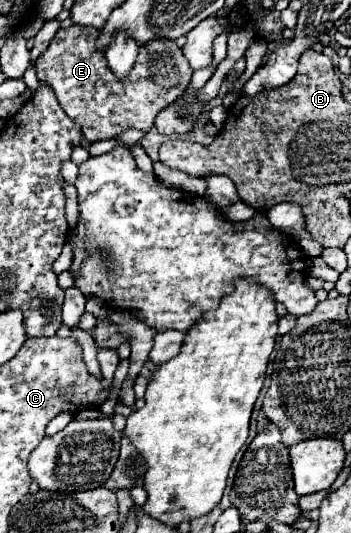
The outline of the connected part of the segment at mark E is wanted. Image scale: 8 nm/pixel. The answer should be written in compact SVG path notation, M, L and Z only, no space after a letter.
M72 24L66 30L58 30L50 46L34 62L38 78L52 86L62 110L82 128L88 142L110 140L126 128L138 128L148 132L154 124L156 114L182 96L192 78L192 68L188 66L182 50L172 40L154 40L148 48L140 48L136 68L124 84L108 72L104 56L92 52L92 40L96 28Z

